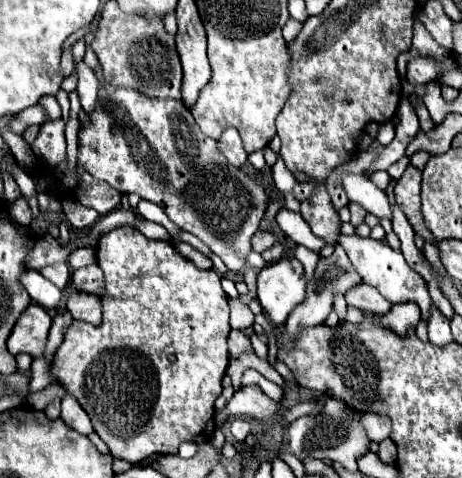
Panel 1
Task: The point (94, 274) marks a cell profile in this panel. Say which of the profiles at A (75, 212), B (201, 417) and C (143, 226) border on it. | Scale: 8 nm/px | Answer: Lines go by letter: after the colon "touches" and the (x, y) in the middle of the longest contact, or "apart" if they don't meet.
A: apart
B: touches (103, 278)
C: apart

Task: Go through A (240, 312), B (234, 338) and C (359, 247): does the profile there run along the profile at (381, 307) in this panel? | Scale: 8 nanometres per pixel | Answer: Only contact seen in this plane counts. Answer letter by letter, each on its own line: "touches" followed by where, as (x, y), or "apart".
A: apart
B: apart
C: touches (378, 291)

